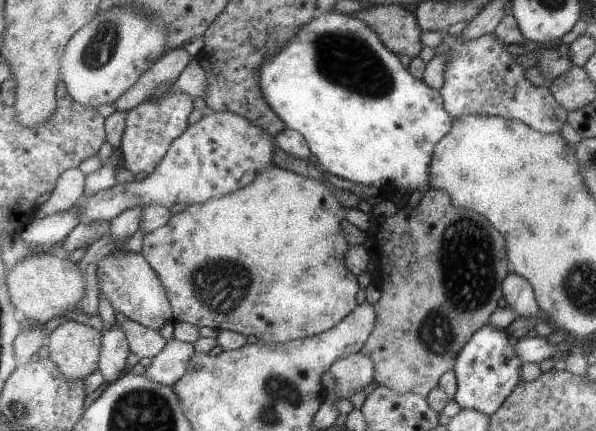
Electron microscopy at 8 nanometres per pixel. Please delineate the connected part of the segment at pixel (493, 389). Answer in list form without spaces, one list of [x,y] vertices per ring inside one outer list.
[[[489,323],[483,325],[470,337],[462,351],[454,360],[454,375],[457,391],[453,401],[461,410],[473,409],[489,415],[499,409],[499,405],[510,396],[515,385],[519,385],[523,361],[515,355],[517,339],[507,333],[507,329],[493,329]]]

